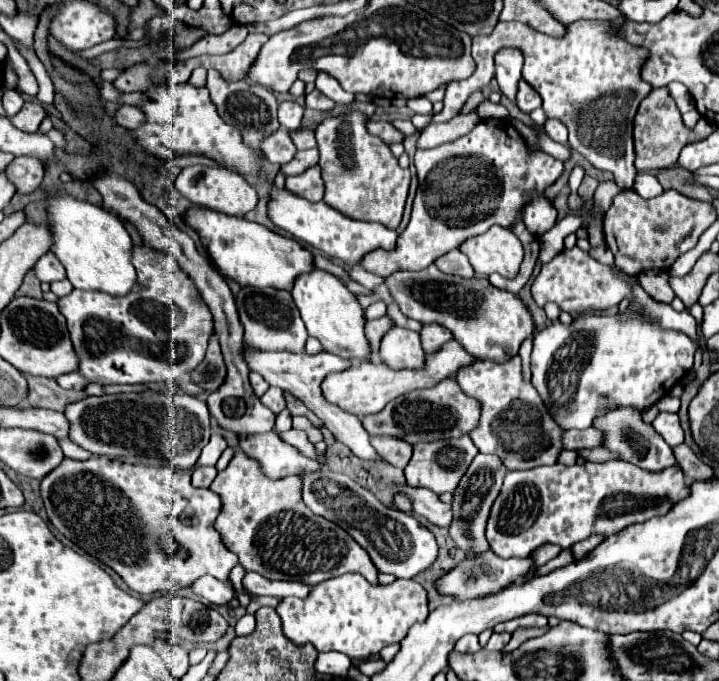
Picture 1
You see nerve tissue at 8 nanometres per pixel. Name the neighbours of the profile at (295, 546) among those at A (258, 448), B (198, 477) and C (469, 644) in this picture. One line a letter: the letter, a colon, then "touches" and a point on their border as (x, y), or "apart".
A: touches (263, 469)
B: touches (213, 480)
C: apart

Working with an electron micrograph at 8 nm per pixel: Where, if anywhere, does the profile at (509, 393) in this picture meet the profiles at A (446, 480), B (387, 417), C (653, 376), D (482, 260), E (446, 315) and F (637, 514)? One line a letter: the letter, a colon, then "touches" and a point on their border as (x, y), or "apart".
A: touches (473, 443)
B: touches (472, 397)
C: touches (545, 407)
D: apart
E: touches (496, 362)
F: touches (531, 468)

